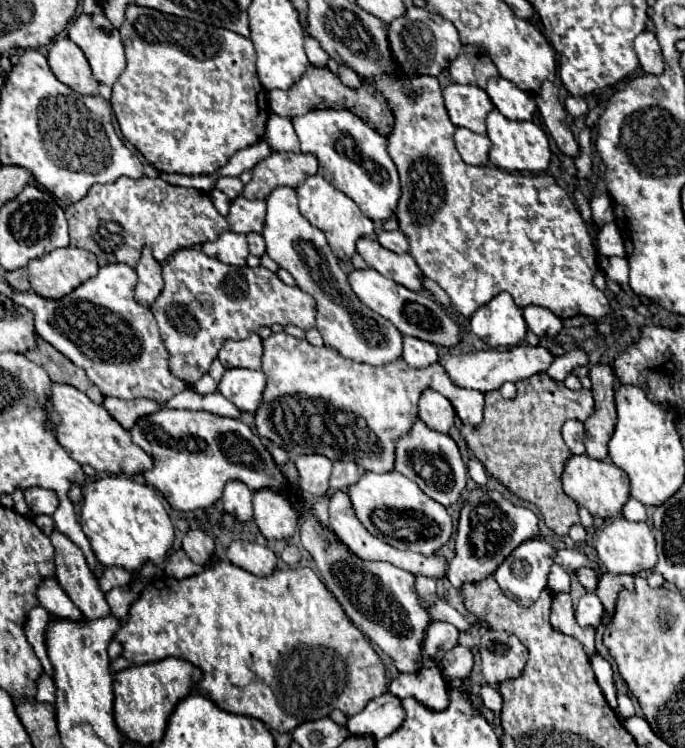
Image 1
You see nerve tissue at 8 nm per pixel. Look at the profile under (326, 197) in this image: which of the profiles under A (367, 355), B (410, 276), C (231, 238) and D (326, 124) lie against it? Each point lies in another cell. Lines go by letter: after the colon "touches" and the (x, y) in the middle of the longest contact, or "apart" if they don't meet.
A: touches (315, 226)
B: touches (360, 238)
C: apart
D: touches (349, 198)

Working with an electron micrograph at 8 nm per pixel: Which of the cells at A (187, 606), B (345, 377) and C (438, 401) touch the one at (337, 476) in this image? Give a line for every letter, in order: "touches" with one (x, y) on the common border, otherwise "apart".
A: apart
B: touches (351, 460)
C: apart

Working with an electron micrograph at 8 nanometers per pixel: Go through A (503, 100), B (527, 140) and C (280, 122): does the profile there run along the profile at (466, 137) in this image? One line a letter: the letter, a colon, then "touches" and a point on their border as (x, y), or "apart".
A: apart
B: touches (489, 148)
C: apart

